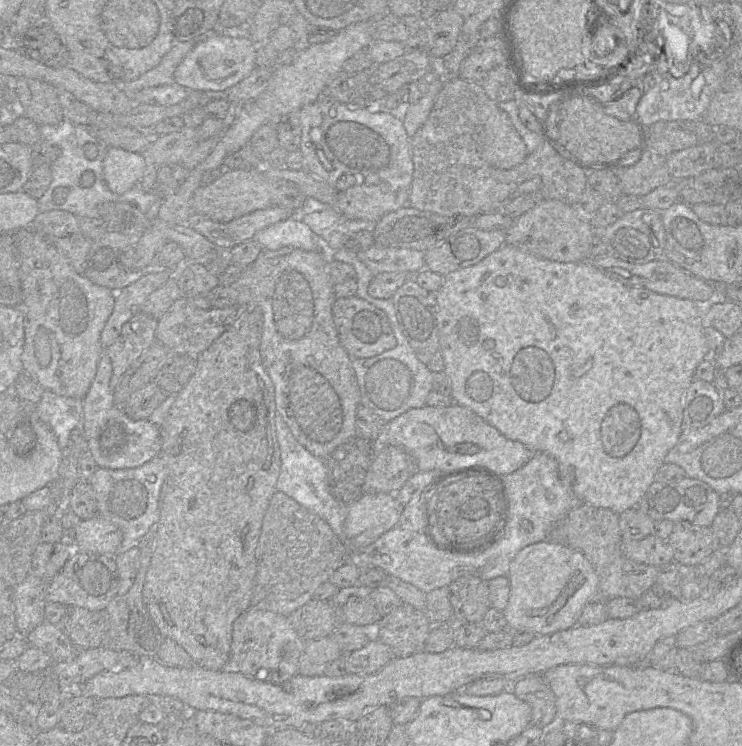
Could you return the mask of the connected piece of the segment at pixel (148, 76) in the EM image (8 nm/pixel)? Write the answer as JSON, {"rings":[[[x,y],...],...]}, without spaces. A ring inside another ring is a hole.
{"rings":[[[196,41],[175,43],[172,49],[162,58],[161,62],[137,79],[126,84],[116,84],[133,97],[144,88],[170,85],[174,83],[174,72],[185,56],[192,50]]]}

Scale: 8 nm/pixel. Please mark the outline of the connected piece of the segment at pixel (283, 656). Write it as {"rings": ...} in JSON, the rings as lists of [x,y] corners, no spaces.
{"rings":[[[250,607],[233,623],[230,665],[228,668],[254,680],[280,685],[299,674],[299,660],[305,646],[306,642],[290,626],[286,616]]]}

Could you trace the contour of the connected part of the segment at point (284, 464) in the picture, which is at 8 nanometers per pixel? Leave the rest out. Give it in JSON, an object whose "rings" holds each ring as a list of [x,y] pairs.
{"rings":[[[277,411],[275,426],[281,457],[281,469],[276,483],[276,491],[283,492],[301,506],[325,520],[332,531],[345,543],[344,523],[349,505],[337,501],[330,493],[325,463],[312,455],[295,439]]]}

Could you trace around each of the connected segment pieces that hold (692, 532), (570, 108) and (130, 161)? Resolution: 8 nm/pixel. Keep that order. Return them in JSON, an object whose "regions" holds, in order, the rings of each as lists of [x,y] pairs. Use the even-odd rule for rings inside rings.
{"regions":[[[[689,521],[674,523],[668,543],[674,553],[674,561],[696,566],[720,548],[717,537],[710,526],[698,526]]],[[[585,98],[571,99],[558,113],[551,112],[547,127],[557,144],[563,146],[580,162],[613,163],[624,154],[640,148],[643,142],[641,128],[635,119],[619,120]]],[[[109,147],[103,160],[104,182],[114,194],[123,194],[139,184],[149,169],[146,156]]]]}

